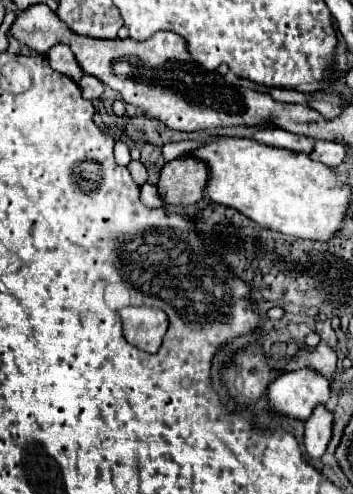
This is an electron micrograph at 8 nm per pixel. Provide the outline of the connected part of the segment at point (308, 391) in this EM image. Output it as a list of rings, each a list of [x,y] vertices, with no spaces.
[[[297,369],[279,375],[269,385],[269,405],[275,413],[305,421],[317,403],[331,397],[331,379],[313,371]]]

